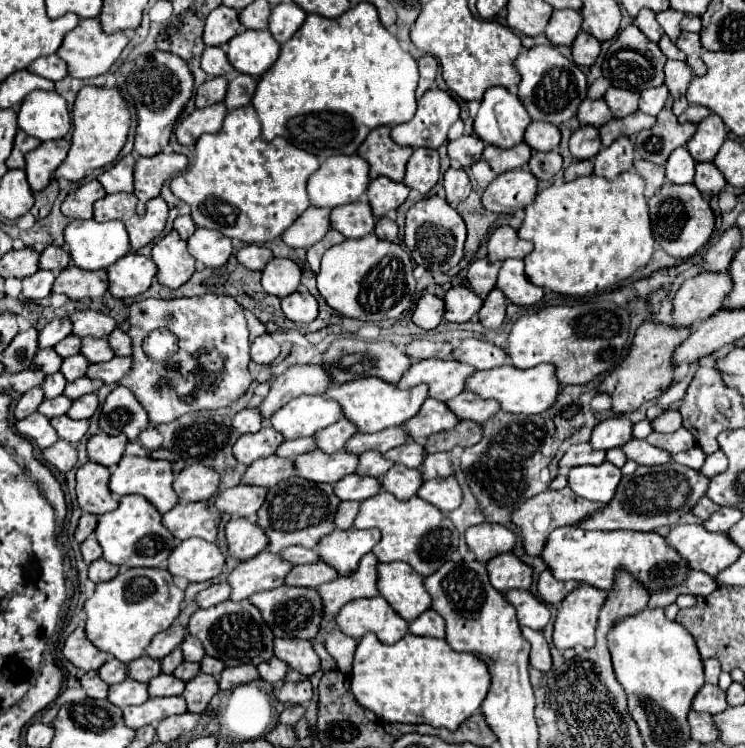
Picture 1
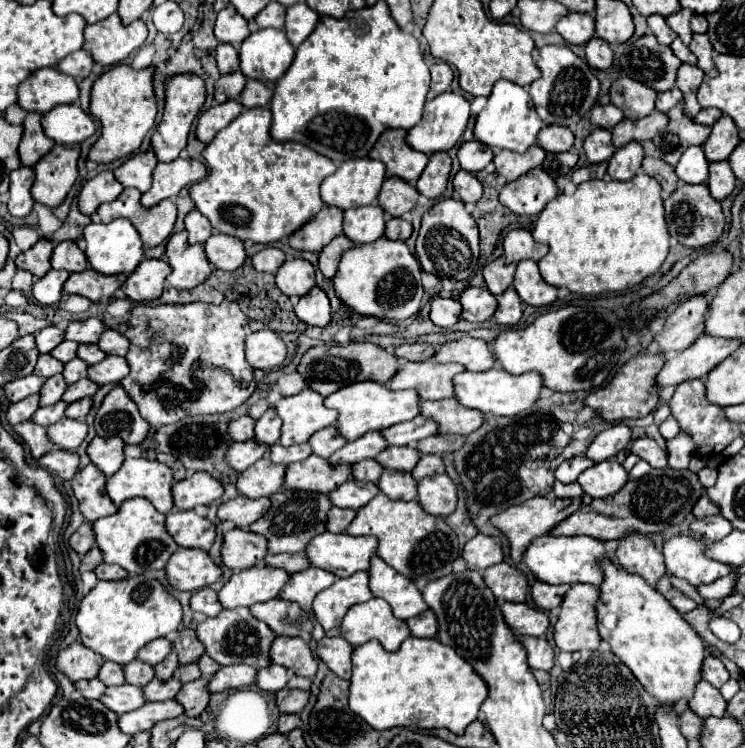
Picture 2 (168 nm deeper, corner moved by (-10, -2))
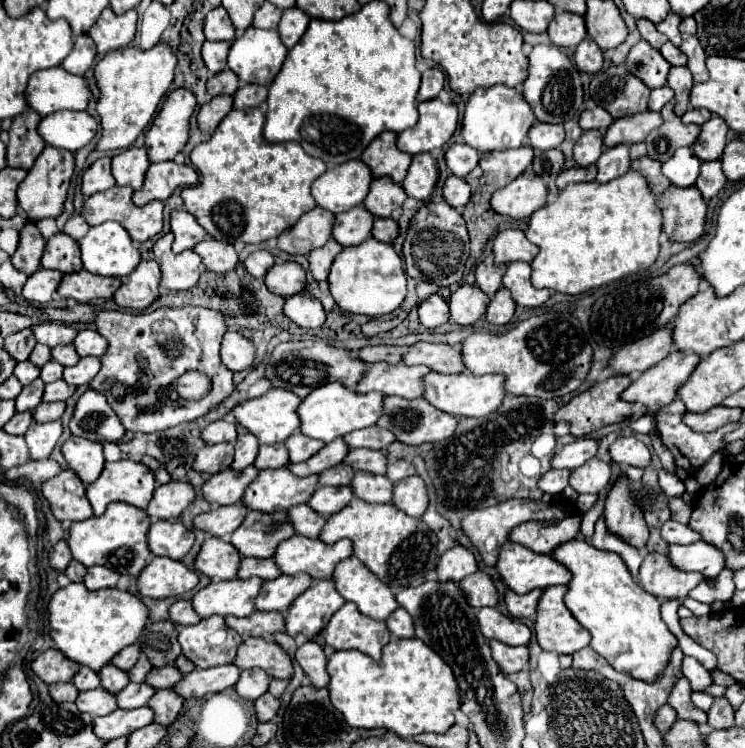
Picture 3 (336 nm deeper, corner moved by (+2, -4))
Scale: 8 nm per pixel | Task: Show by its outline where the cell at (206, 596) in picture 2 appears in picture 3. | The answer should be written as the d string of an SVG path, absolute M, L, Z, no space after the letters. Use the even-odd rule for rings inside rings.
M176 601L170 607L170 621L176 625L196 625L200 617L194 613L190 601Z

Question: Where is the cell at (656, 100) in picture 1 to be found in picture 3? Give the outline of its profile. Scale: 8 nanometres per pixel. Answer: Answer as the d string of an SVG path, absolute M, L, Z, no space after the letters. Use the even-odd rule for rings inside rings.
M660 87L660 89L652 89L650 93L650 103L648 103L648 109L652 111L660 111L668 101L672 101L674 97L674 91L670 87Z

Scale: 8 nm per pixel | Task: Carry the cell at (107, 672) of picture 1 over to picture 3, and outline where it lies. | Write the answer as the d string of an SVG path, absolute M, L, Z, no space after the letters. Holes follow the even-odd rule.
M80 667L80 671L78 671L76 677L72 679L72 683L76 685L78 691L88 691L88 689L100 687L100 679L98 679L96 671L92 671L92 669L88 669L88 667Z

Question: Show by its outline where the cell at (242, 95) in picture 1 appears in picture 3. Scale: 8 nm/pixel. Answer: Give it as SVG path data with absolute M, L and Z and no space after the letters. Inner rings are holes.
M242 85L234 95L234 109L258 107L266 101L268 89L262 85Z

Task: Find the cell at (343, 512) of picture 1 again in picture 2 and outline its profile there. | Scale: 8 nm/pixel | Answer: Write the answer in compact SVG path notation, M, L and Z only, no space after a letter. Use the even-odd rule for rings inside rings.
M332 507L328 513L328 531L330 533L344 533L346 527L352 523L352 519L356 517L354 509L340 509L340 507Z

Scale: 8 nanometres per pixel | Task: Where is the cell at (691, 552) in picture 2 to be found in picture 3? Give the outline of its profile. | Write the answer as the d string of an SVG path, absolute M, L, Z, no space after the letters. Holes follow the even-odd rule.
M648 553L638 571L638 583L644 591L662 599L684 599L704 577L684 573L668 563L666 555Z

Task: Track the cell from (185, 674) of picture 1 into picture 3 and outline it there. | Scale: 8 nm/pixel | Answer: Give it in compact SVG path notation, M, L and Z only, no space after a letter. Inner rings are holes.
M174 665L166 667L152 667L150 675L146 677L146 683L152 685L154 689L164 689L164 687L174 687L182 679L182 673L174 669Z

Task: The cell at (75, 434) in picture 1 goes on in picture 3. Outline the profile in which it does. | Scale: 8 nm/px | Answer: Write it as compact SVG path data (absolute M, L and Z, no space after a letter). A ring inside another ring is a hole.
M60 421L32 423L28 427L28 433L24 433L24 439L28 443L30 459L46 459L52 453L60 435L62 435Z

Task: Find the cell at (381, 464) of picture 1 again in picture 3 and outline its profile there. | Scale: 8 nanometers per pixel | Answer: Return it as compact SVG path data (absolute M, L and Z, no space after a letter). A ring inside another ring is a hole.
M340 463L340 465L320 473L318 475L318 483L320 485L334 485L334 487L338 487L338 485L348 485L352 481L352 477L354 477L354 469Z

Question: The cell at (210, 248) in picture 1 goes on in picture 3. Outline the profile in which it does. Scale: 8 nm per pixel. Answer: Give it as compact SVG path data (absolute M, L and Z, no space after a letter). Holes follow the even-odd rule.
M204 239L200 241L194 251L202 257L202 263L208 271L222 273L230 271L238 263L238 253L232 243L216 241L216 239Z

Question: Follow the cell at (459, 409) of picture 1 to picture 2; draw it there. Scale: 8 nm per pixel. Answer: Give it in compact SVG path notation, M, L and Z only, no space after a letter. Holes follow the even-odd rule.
M454 397L440 401L420 401L420 413L438 421L440 435L470 435L484 421L484 415L480 411L460 407L460 403L456 403Z

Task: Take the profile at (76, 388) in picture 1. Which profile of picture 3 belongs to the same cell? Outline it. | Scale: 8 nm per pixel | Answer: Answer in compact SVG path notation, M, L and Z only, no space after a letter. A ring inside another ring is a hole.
M54 381L54 383L48 383L44 387L44 397L42 401L66 401L68 397L72 397L76 391L74 385L68 385L66 381Z

